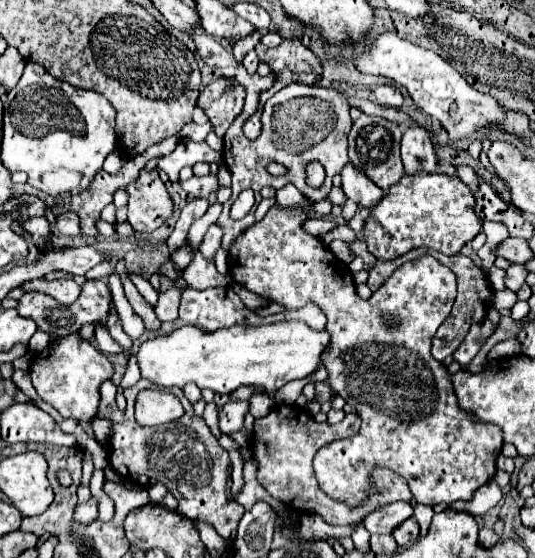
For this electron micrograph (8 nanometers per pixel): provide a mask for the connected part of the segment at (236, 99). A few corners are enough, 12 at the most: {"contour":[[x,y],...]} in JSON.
{"contour":[[216,79],[200,91],[198,107],[224,137],[244,105],[234,79]]}

